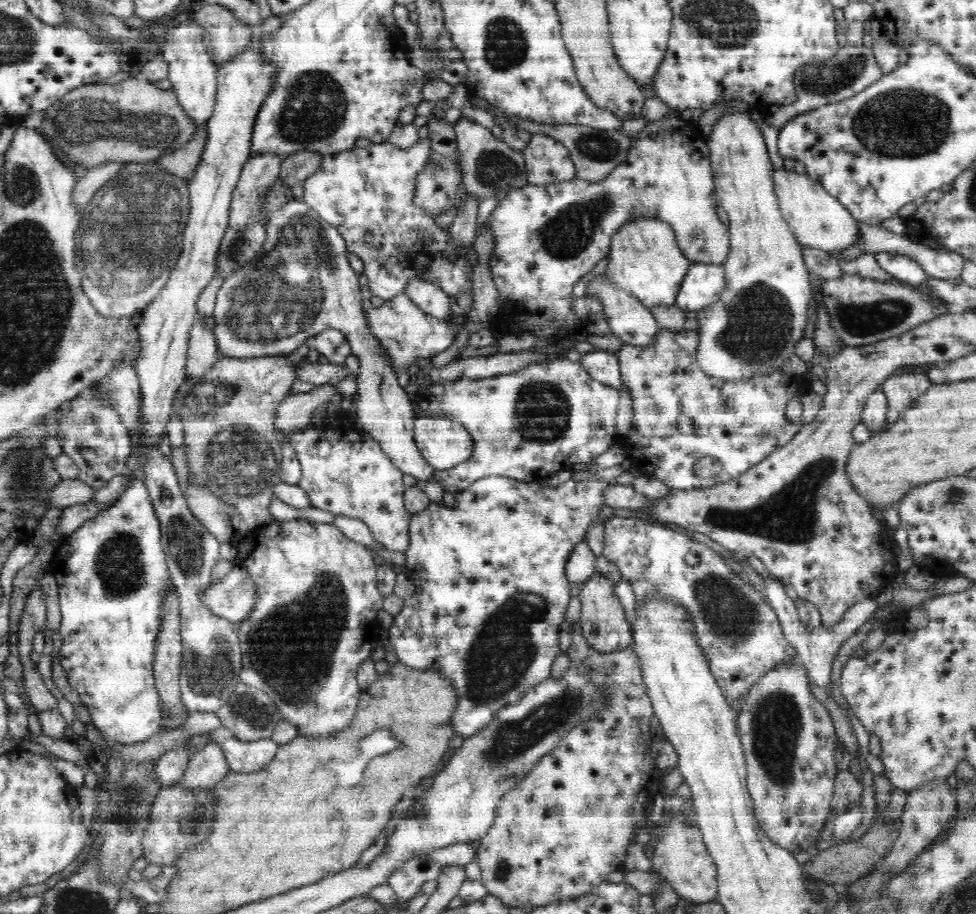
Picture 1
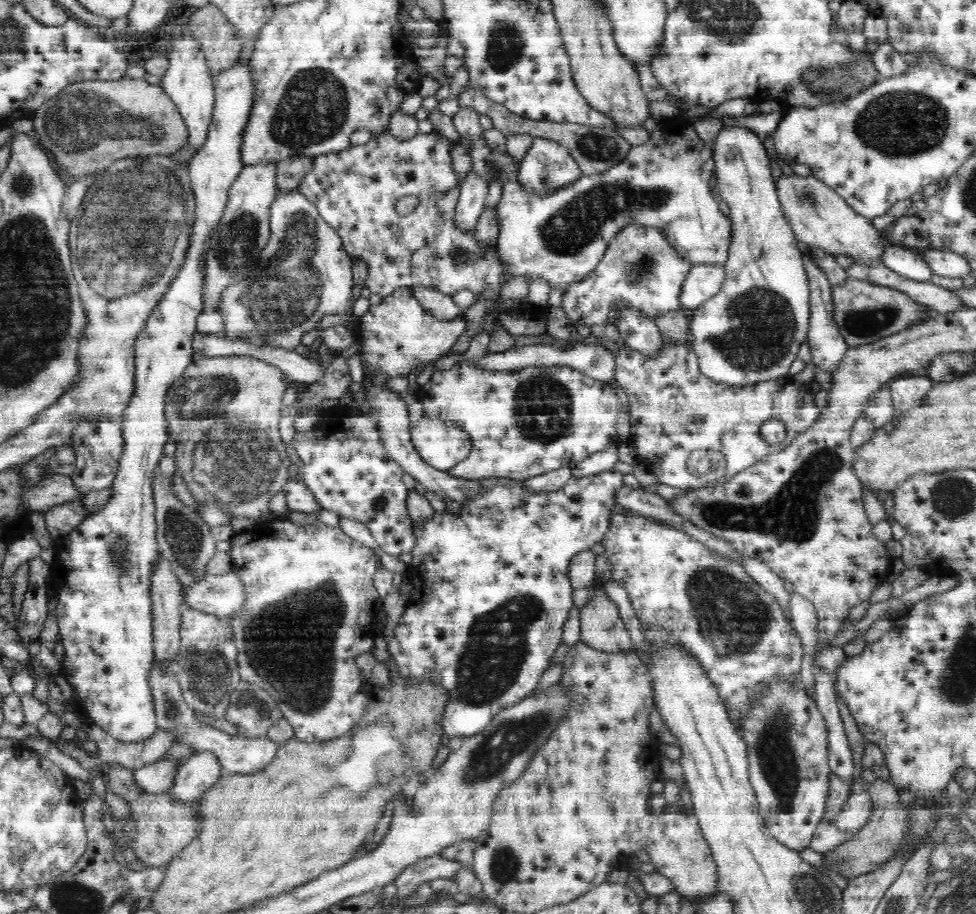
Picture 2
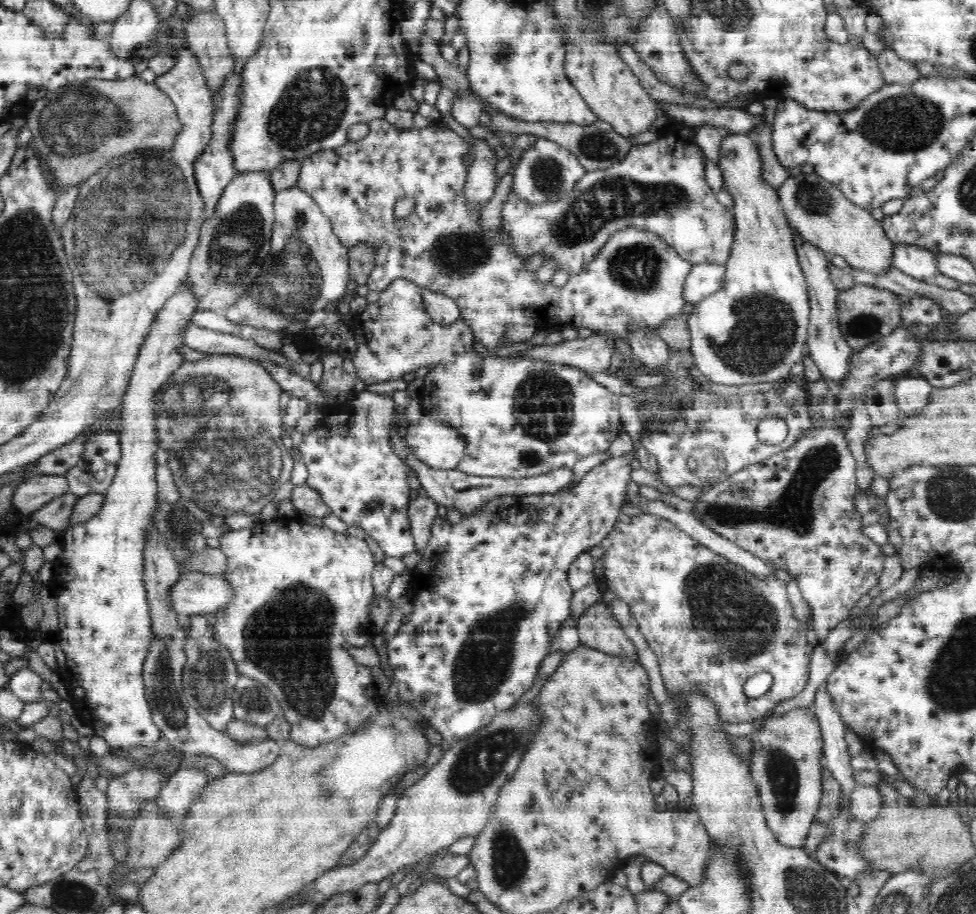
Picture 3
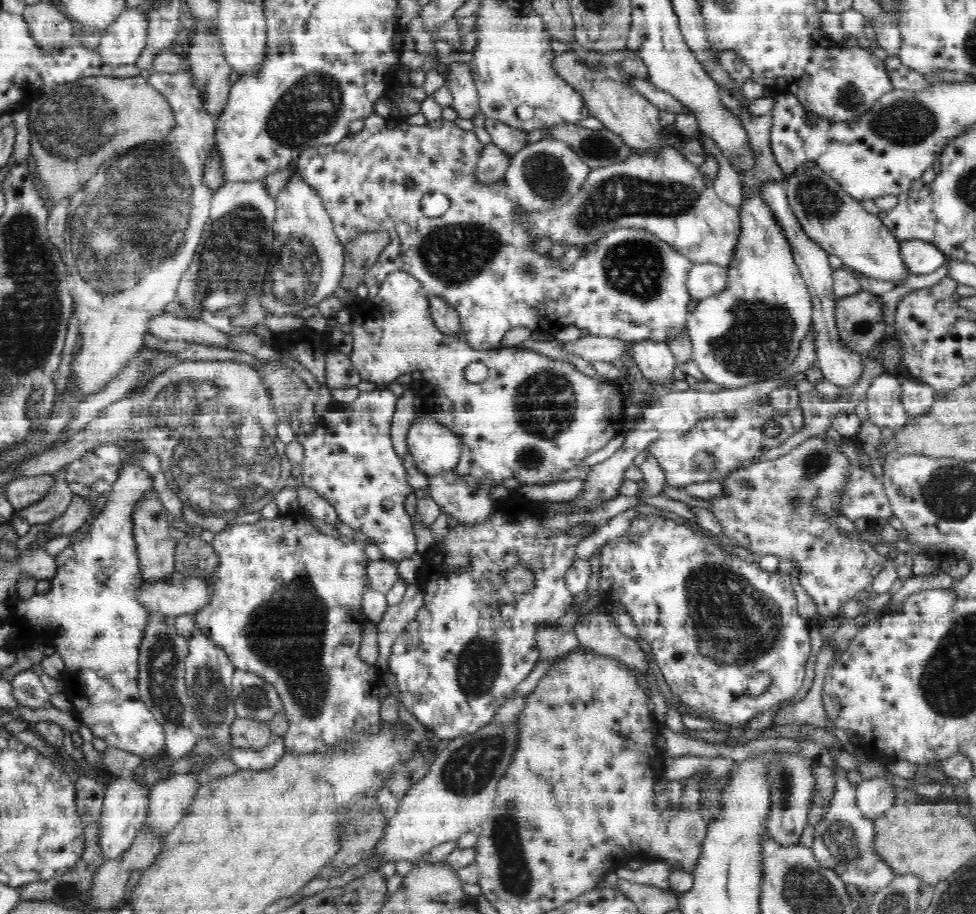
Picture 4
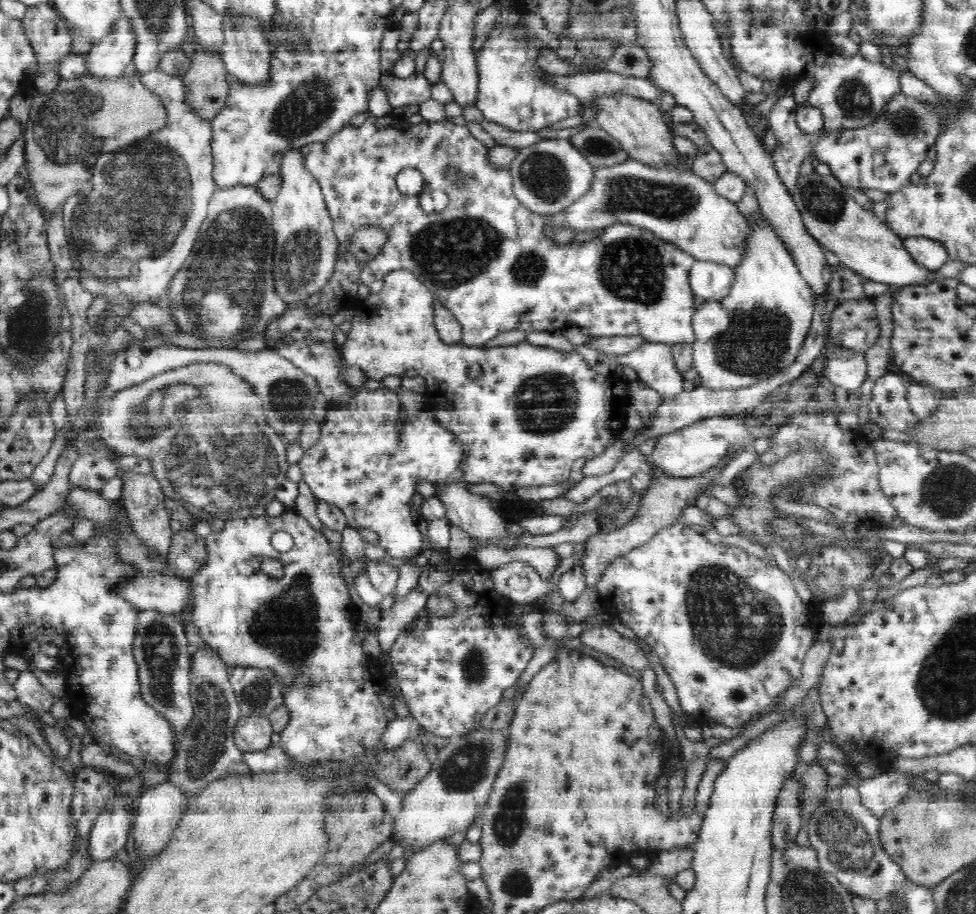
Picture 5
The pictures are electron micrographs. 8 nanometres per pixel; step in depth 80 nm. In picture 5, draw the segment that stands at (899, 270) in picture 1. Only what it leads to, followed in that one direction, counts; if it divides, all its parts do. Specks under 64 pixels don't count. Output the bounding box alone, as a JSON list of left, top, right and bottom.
[903,238,949,271]

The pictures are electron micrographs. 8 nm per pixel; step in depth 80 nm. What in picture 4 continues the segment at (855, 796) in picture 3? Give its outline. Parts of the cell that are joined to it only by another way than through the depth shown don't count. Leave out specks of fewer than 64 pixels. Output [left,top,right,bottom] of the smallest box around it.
[856,778,896,820]

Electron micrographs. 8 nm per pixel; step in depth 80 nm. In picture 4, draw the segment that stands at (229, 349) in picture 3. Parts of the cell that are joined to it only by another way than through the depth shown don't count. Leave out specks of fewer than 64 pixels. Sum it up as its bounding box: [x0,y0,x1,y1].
[149,312,228,348]

